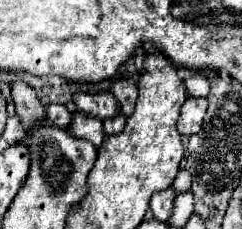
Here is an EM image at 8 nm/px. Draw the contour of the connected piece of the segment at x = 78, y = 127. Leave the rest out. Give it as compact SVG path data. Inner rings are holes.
M74 113L72 125L70 125L70 133L80 137L80 139L88 139L96 147L100 147L102 139L104 139L102 121L94 119L94 117L88 117L88 115L82 115L82 113Z

